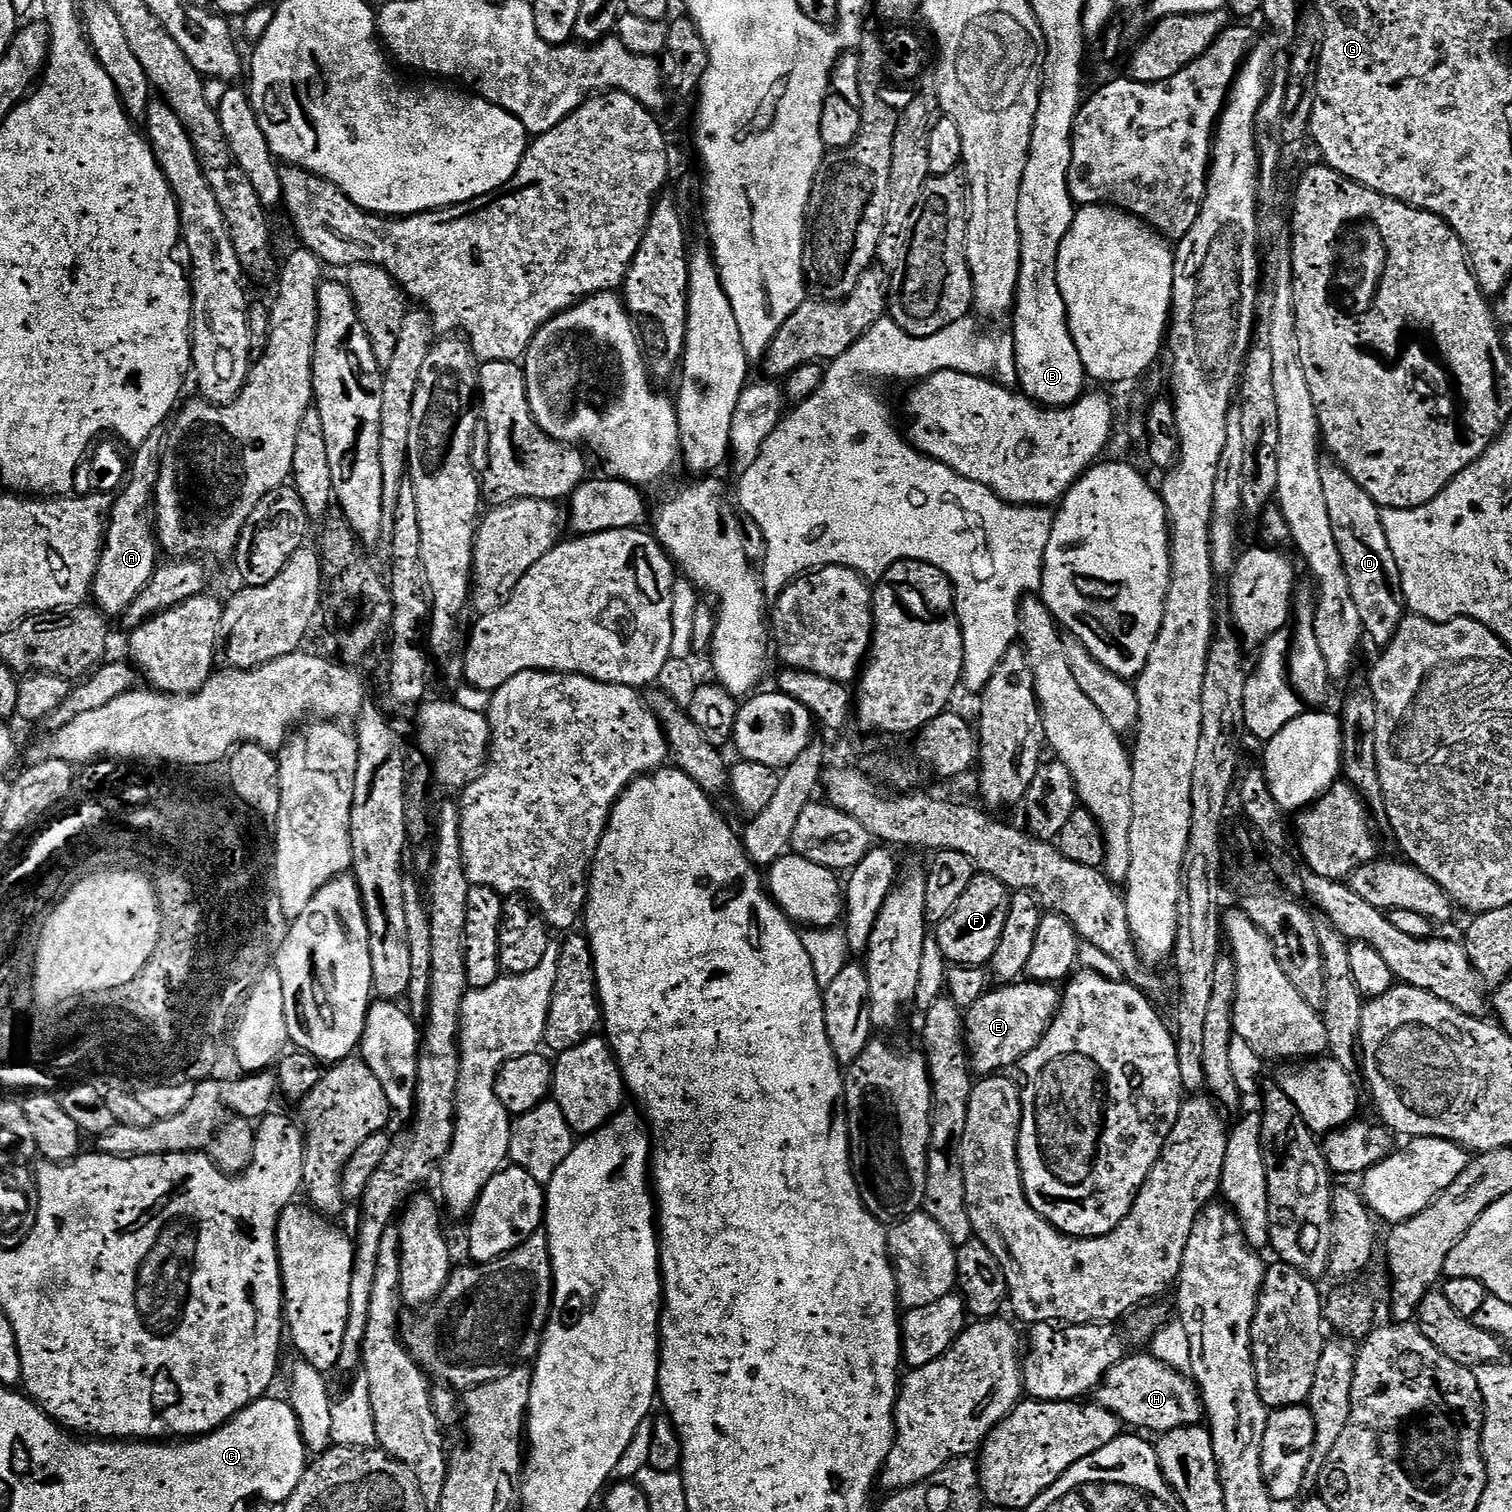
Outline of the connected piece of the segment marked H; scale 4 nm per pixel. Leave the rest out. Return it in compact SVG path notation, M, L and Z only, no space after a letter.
M1151 1354L1125 1355L1104 1376L1104 1381L1094 1393L1094 1400L1095 1403L1112 1409L1119 1416L1121 1425L1128 1427L1129 1424L1132 1427L1129 1429L1143 1430L1145 1433L1163 1434L1175 1428L1200 1426L1206 1420L1204 1397L1201 1396L1196 1381L1181 1369L1171 1368Z

